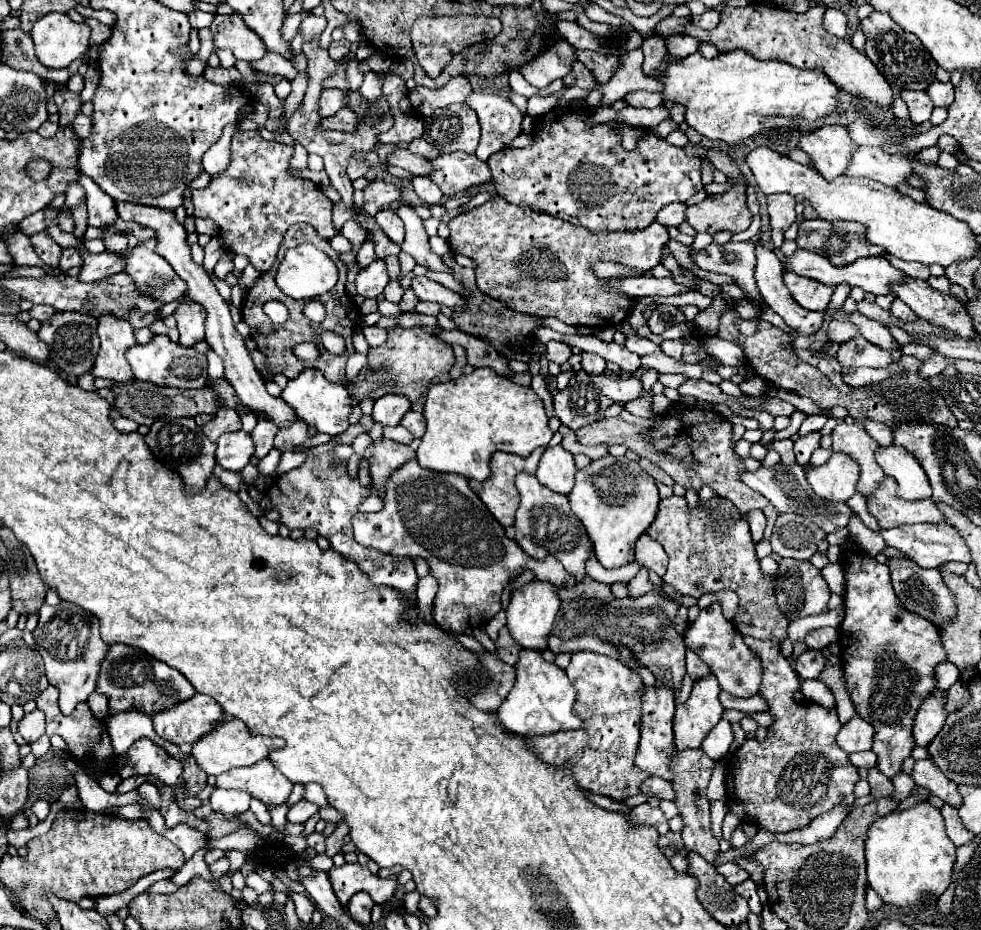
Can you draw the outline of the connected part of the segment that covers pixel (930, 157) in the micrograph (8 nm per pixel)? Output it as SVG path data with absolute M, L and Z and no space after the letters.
M937 145L922 150L916 155L916 158L922 163L936 164L941 151Z

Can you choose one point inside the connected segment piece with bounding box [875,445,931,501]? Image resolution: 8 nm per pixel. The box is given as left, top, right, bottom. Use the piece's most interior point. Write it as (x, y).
(895, 461)

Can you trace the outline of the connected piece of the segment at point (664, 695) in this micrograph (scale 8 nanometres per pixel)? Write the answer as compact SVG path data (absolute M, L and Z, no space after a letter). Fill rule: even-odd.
M645 687L643 689L643 715L641 715L641 741L639 751L635 757L635 765L639 765L643 771L651 775L659 775L667 781L671 781L673 773L669 771L669 761L675 757L677 749L673 745L673 713L675 713L675 695L671 689L665 687Z

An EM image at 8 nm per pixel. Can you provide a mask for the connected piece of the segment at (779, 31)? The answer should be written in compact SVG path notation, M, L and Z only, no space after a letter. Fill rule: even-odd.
M753 3L739 9L725 7L721 11L721 21L715 29L703 31L689 23L685 27L685 35L695 37L697 41L713 43L719 49L719 53L745 49L753 57L779 59L801 69L821 67L831 77L831 81L835 81L835 85L839 85L847 93L879 107L891 107L895 99L893 87L879 73L879 69L875 69L875 65L849 43L849 39L839 39L823 29L825 11L827 11L825 3L811 7L807 13L793 13L763 3Z

